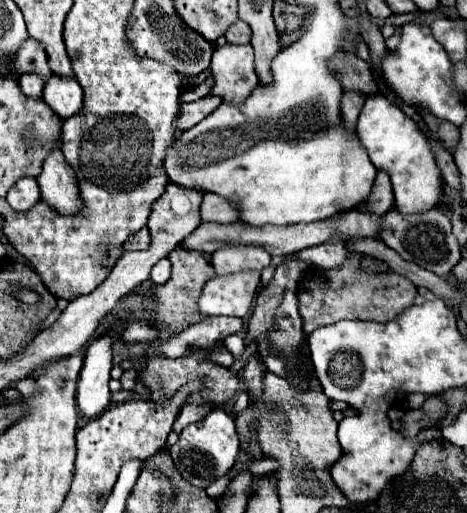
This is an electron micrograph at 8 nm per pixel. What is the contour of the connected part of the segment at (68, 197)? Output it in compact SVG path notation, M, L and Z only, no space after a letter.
M60 147L50 149L44 159L42 173L38 175L38 185L42 199L52 205L58 213L74 213L80 211L82 203L78 197L76 175L68 163L64 163Z

